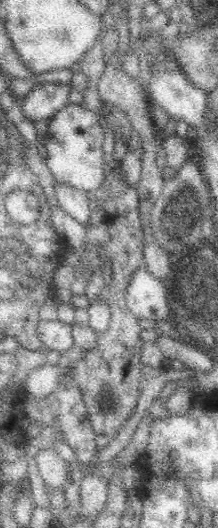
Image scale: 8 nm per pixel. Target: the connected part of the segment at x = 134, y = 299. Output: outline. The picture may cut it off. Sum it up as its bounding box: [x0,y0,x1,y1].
[125,264,171,321]

